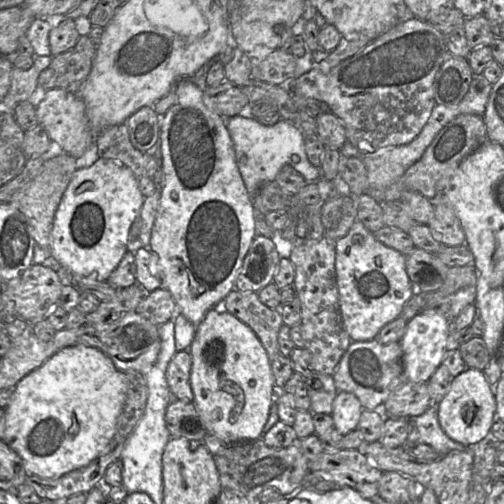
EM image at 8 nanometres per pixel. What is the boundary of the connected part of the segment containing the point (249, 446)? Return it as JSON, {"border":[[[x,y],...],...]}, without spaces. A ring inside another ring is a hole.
{"border":[[[262,438],[228,445],[222,453],[214,455],[222,489],[233,490],[246,497],[258,497],[268,487],[277,488],[284,496],[301,488],[304,477],[308,474],[308,459],[298,444],[285,448],[270,448]]]}

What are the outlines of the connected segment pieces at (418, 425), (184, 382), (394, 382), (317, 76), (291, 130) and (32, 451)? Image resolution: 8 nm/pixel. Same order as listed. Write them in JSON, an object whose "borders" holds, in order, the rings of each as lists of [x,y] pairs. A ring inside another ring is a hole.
{"borders":[[[[432,404],[423,414],[410,418],[410,420],[411,429],[407,437],[408,441],[427,444],[439,454],[453,450],[467,450],[467,446],[449,438],[441,428],[436,404]]],[[[185,351],[176,352],[169,362],[166,379],[169,389],[175,396],[184,402],[193,401],[194,394],[190,384],[192,359],[190,353]]],[[[352,341],[332,376],[338,392],[354,394],[365,410],[381,410],[389,395],[406,381],[400,342]]],[[[411,18],[399,21],[328,72],[312,68],[291,82],[278,86],[289,87],[296,98],[313,98],[325,104],[344,123],[347,140],[361,154],[371,153],[385,146],[408,144],[418,136],[436,105],[435,77],[449,54],[441,31],[428,21]]],[[[242,115],[225,119],[234,145],[236,163],[251,200],[261,184],[274,181],[280,169],[285,165],[291,165],[306,182],[317,184],[322,176],[321,167],[315,167],[309,162],[305,152],[304,134],[293,123],[281,118],[273,126],[266,126],[253,117]],[[292,155],[297,155],[299,161],[293,162]]],[[[82,344],[62,348],[49,357],[39,368],[30,372],[17,383],[10,402],[4,409],[5,429],[1,440],[22,459],[24,469],[28,475],[35,475],[40,478],[58,478],[71,471],[87,466],[107,448],[116,434],[117,421],[126,400],[126,391],[127,385],[125,373],[119,371],[114,366],[111,359],[103,352],[94,347]]]]}

